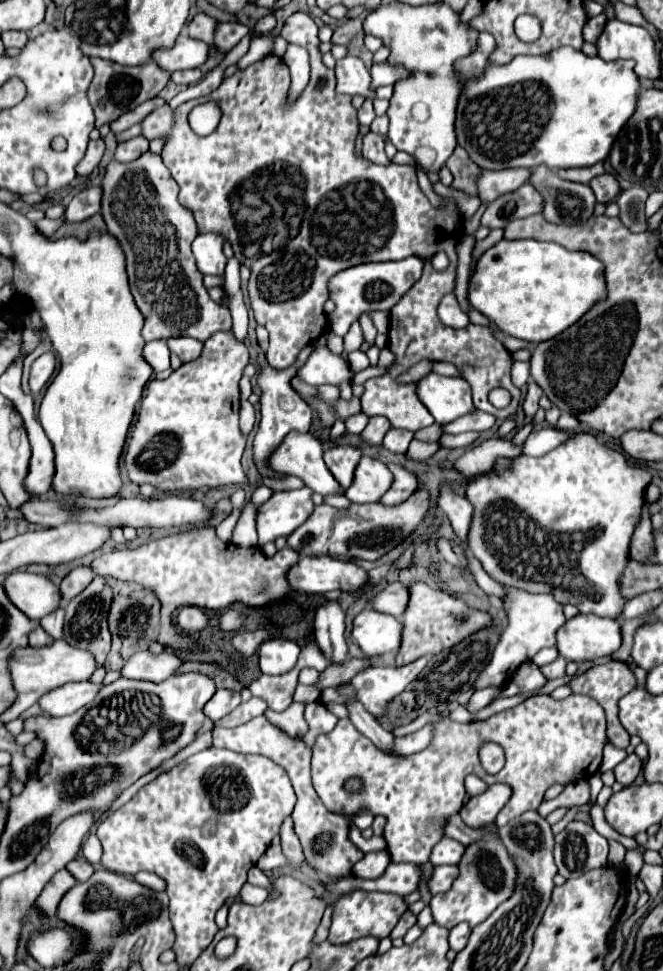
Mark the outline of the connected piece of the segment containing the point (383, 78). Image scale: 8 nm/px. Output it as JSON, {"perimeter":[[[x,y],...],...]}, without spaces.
{"perimeter":[[[384,61],[384,63],[372,63],[370,75],[372,75],[372,87],[378,89],[382,85],[394,85],[396,81],[404,79],[408,73],[404,67],[390,65],[388,61]]]}

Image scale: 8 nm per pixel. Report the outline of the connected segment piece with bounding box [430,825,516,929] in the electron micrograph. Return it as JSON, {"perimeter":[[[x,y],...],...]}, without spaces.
{"perimeter":[[[488,825],[486,829],[488,829],[488,835],[484,841],[478,841],[472,847],[470,845],[466,847],[466,853],[458,865],[460,877],[452,883],[452,887],[446,893],[438,893],[430,901],[434,921],[440,927],[452,929],[462,921],[474,927],[512,895],[512,885],[516,881],[516,867],[512,865],[512,859],[508,857],[508,853],[504,853],[504,847],[500,845],[500,841],[496,841],[496,825]]]}

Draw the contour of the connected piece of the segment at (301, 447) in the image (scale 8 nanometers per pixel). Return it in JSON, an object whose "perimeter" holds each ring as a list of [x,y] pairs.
{"perimeter":[[[290,433],[270,457],[272,469],[298,475],[320,495],[342,495],[344,487],[334,479],[322,459],[322,443],[312,433]]]}

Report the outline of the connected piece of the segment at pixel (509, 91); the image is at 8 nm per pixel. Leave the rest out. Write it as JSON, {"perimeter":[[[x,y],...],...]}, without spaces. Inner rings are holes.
{"perimeter":[[[572,47],[554,49],[548,55],[518,55],[508,65],[488,63],[480,77],[468,77],[456,71],[462,83],[456,111],[456,137],[458,145],[466,149],[472,161],[486,171],[500,171],[508,167],[534,169],[546,165],[548,169],[590,167],[608,157],[608,149],[624,121],[636,109],[640,83],[632,71],[632,61],[604,61],[598,55],[588,57]]]}

